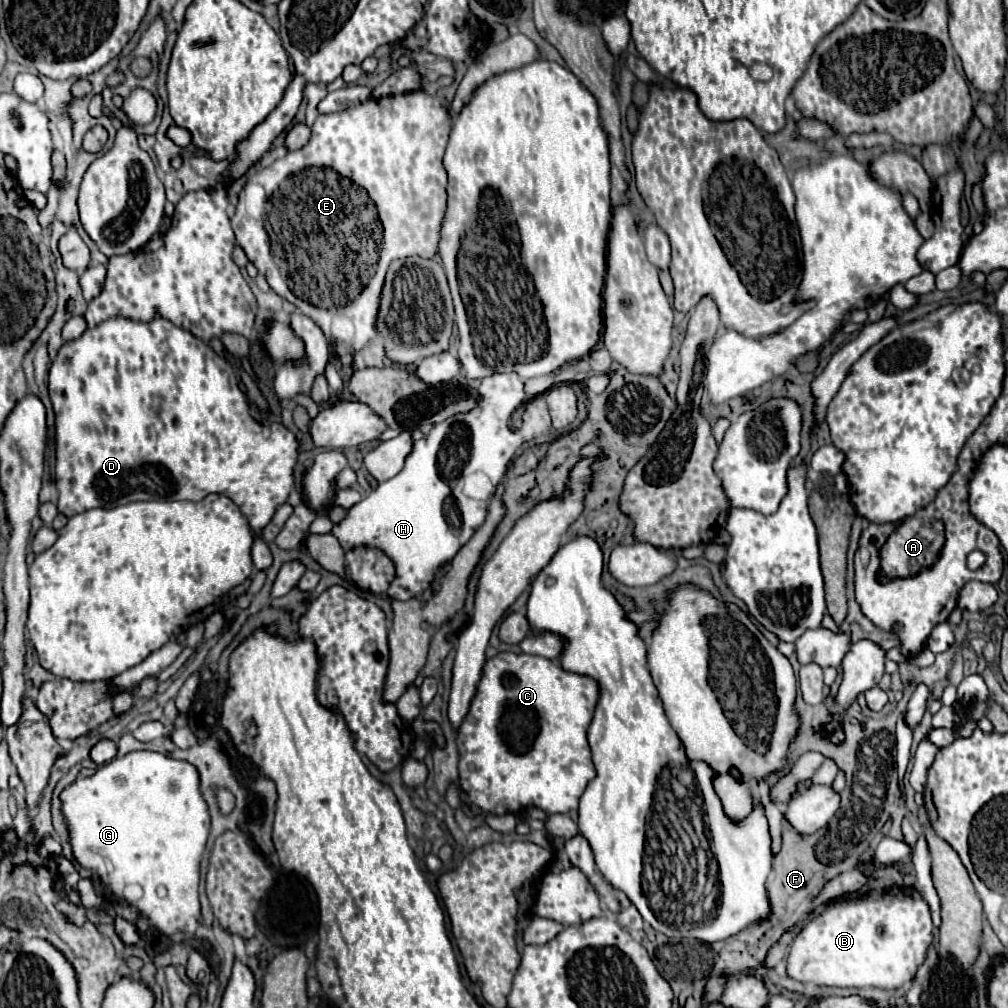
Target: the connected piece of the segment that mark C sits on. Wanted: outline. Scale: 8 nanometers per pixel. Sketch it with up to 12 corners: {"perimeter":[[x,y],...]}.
{"perimeter":[[499,652],[457,730],[489,814],[577,810],[599,684]]}

